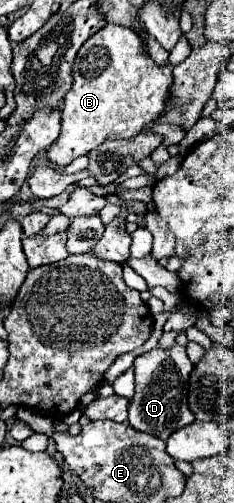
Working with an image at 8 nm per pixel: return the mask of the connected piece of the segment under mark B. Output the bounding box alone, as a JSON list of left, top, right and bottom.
[44,23,172,167]

